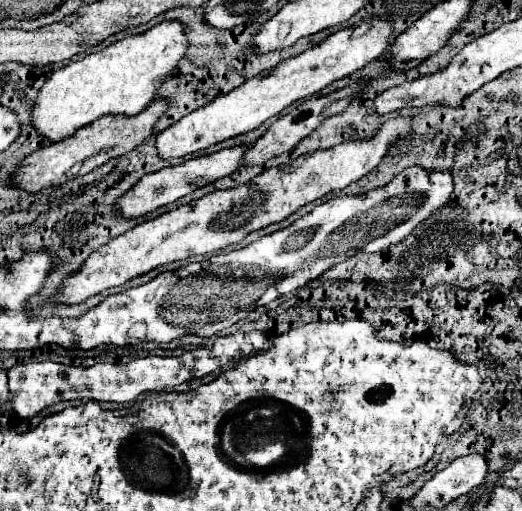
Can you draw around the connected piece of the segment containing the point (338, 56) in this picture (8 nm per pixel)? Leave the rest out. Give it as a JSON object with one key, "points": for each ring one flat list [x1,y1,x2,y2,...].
{"points":[[372,17,368,23,370,23,368,31,354,31,354,27,348,27,332,33,320,45,314,45,312,49,296,57,284,59,276,67,248,79,246,83,232,89,230,93,220,95,212,103,188,113,186,117,182,117,178,123,170,125,156,137,156,147,160,157,164,159,184,157,202,151,210,145,216,145,224,139,236,137,240,133,248,133,260,127,266,119,284,111,288,105,312,97,314,93,322,91,326,85,352,75,372,59,384,55,394,37,392,23,384,17]]}

